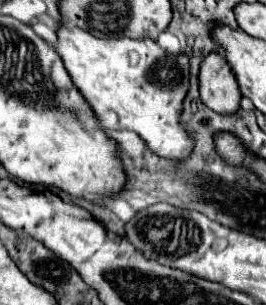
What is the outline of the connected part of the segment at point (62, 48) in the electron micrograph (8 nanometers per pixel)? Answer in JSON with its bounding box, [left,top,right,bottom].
[54,23,192,159]

